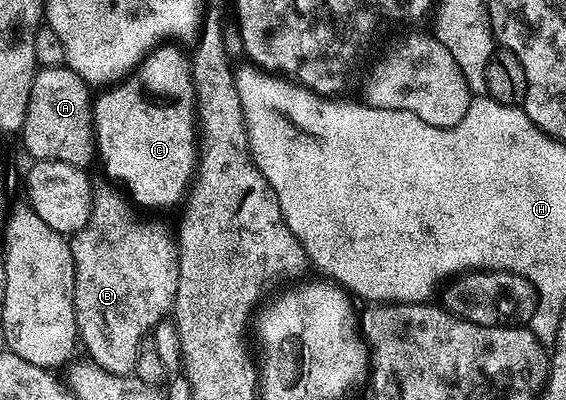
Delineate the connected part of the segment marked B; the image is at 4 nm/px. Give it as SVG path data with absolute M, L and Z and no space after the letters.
M96 182L91 193L89 221L69 239L75 266L73 301L81 347L88 351L84 352L91 362L109 373L129 375L135 370L144 339L159 322L172 314L179 284L179 256L172 232L170 235L159 223L131 223L128 200L122 194L119 196L110 182L102 182Z

